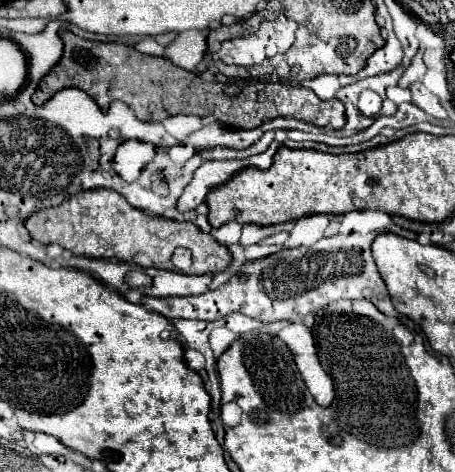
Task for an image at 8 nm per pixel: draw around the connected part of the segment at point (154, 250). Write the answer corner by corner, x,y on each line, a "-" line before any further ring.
104,188
80,192
60,206
34,212
34,216
30,216
24,224
34,240
42,244
60,244
76,256
118,258
122,262
138,264
142,268
174,270
170,256
176,246
184,246
192,250
192,266
188,274
220,272
230,262
228,248
220,246
210,234
202,232
196,224
150,216
130,206
118,192

